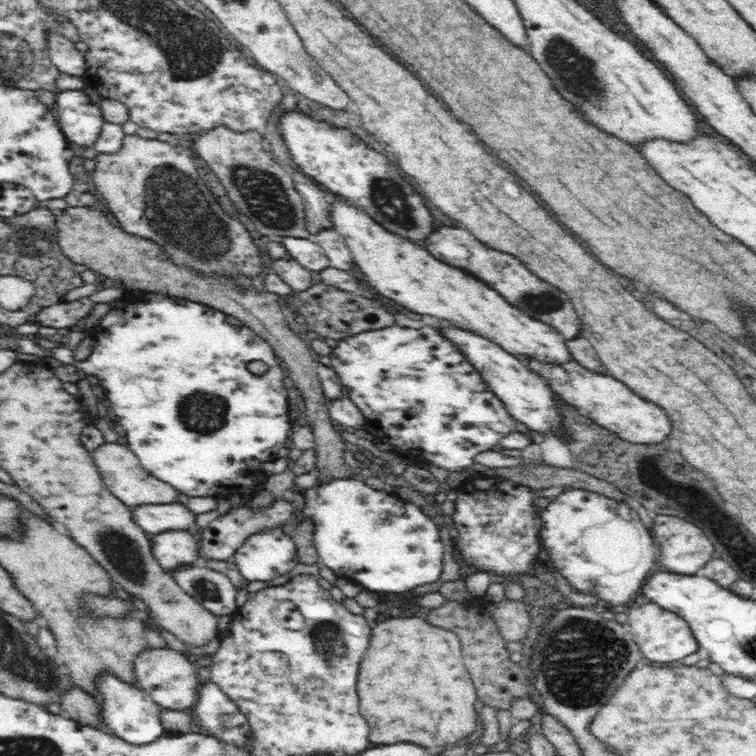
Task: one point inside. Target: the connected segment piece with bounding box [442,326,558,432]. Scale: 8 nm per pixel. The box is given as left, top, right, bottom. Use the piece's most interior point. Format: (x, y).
(527, 396)

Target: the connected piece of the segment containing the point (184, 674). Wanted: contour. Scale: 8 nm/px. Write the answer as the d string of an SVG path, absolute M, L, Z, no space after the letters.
M146 648L134 660L134 670L136 670L138 688L144 690L162 708L184 712L188 706L198 702L200 678L198 670L194 670L192 660L186 658L186 654L180 654L172 648Z

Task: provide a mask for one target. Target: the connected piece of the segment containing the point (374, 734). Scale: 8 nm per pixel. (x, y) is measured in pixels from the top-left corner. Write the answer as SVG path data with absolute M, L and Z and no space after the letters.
M392 618L386 622L380 622L372 628L370 636L370 646L366 650L366 658L362 658L362 674L358 674L358 698L362 702L362 716L370 724L370 744L394 744L394 742L418 742L422 746L444 746L450 742L456 742L464 738L470 732L476 732L476 712L474 712L474 702L476 702L476 686L470 680L472 676L466 672L462 664L462 642L458 640L458 634L450 630L442 630L438 626L430 626L424 618Z

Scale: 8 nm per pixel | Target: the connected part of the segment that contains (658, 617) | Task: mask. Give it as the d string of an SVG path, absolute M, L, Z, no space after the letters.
M644 604L640 608L630 610L626 626L628 626L628 632L632 634L634 642L638 642L638 648L642 650L646 660L682 662L686 656L696 654L698 648L700 648L700 644L696 642L688 622L682 616L678 616L670 610L664 610L662 606L656 606L656 604Z

